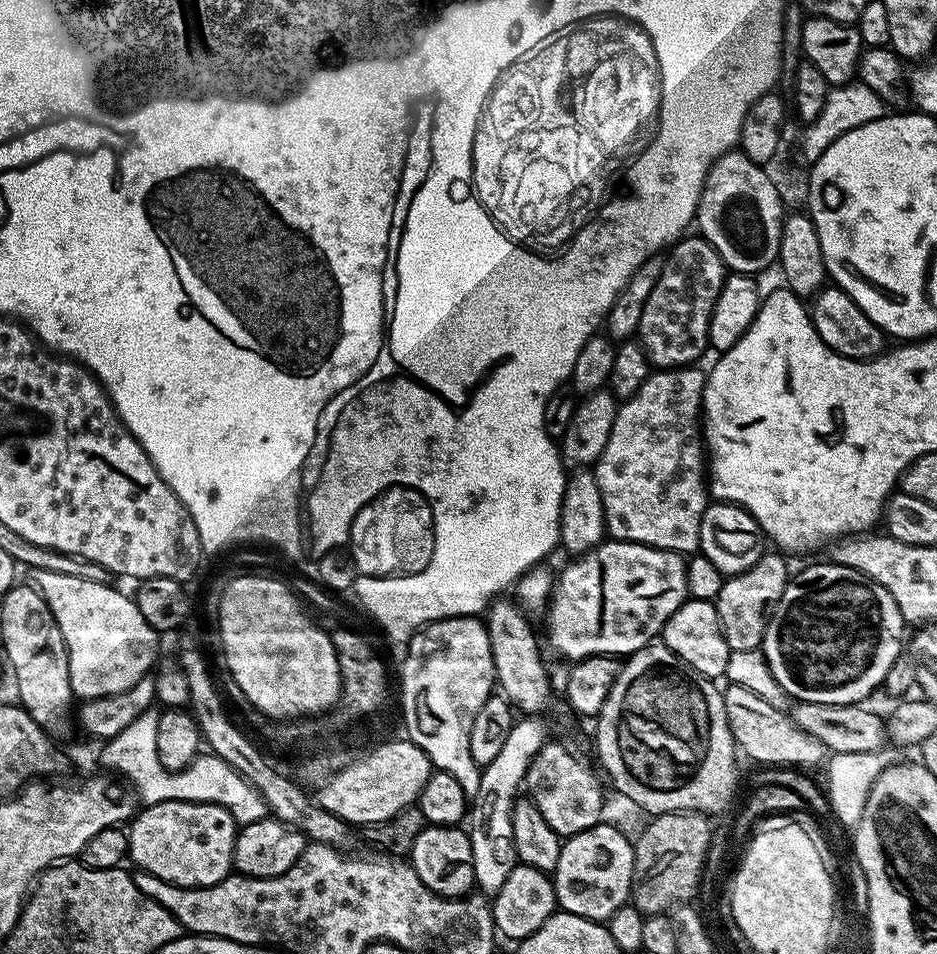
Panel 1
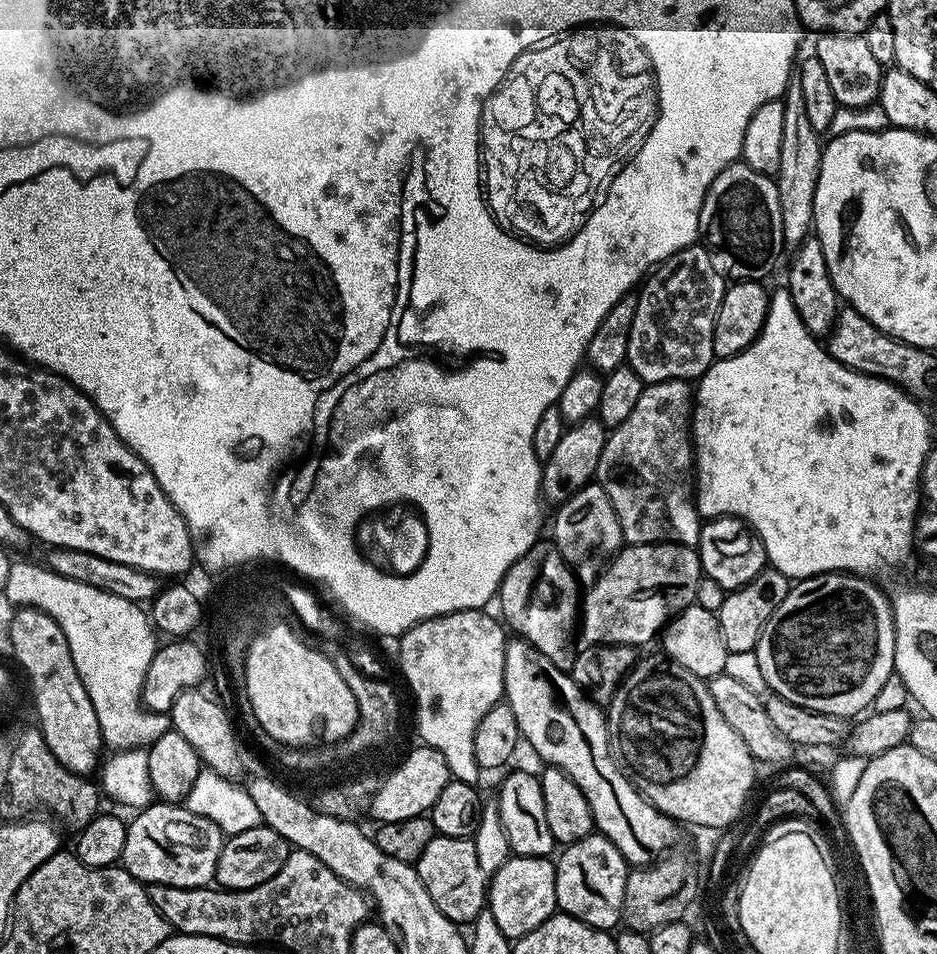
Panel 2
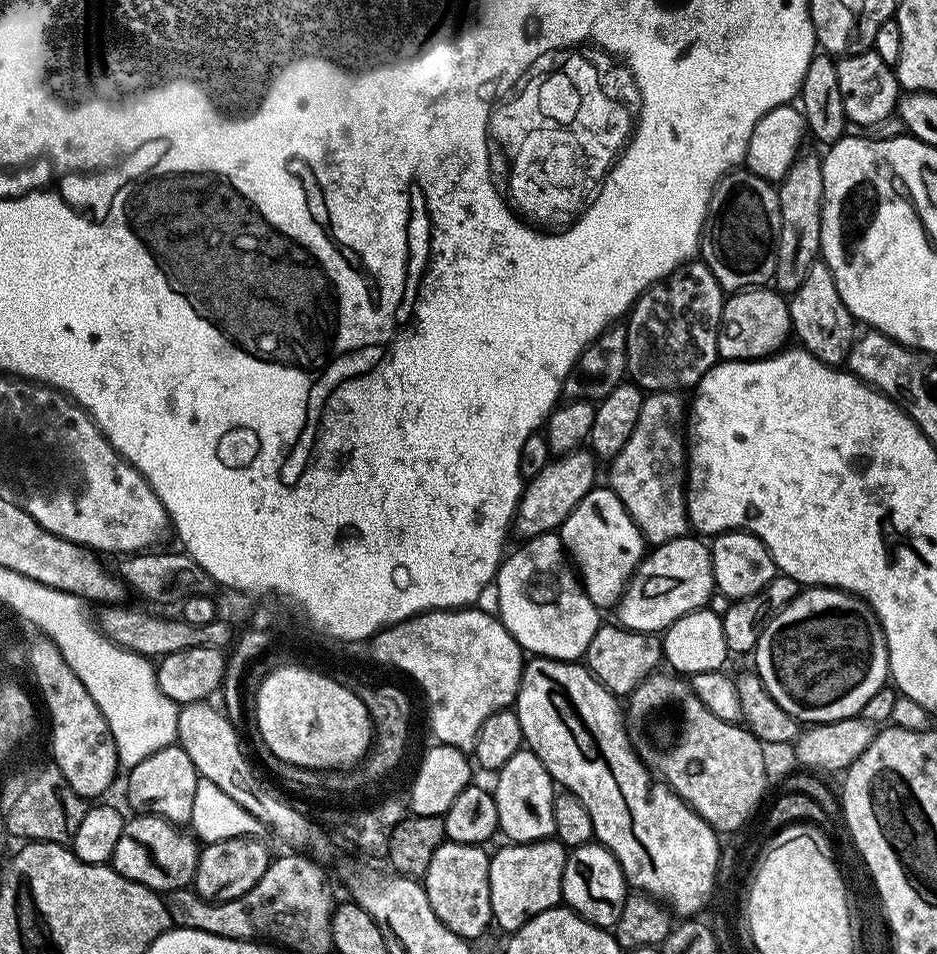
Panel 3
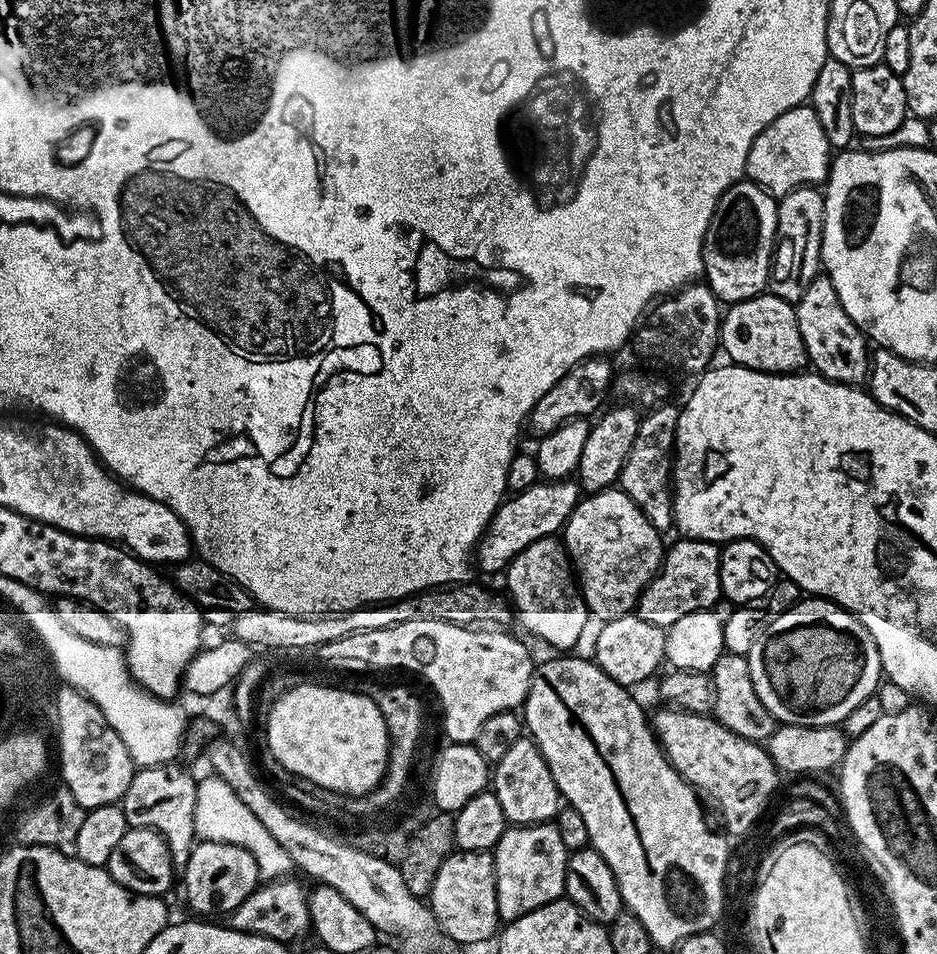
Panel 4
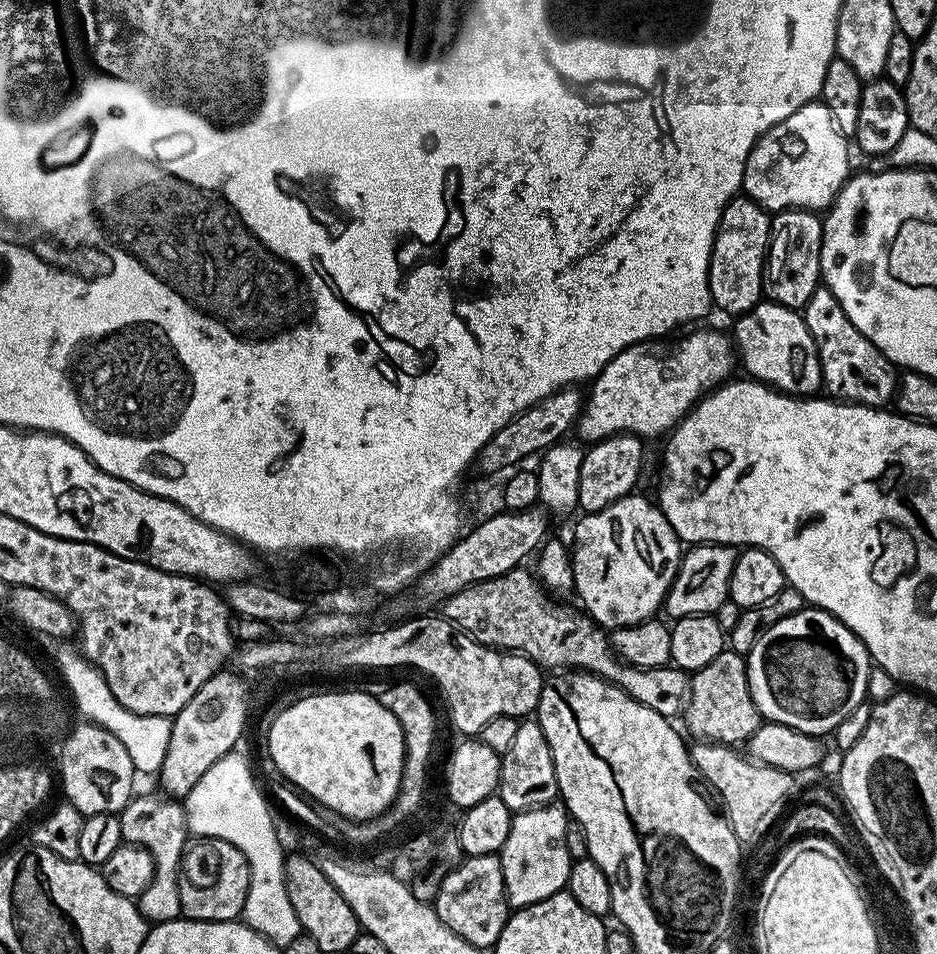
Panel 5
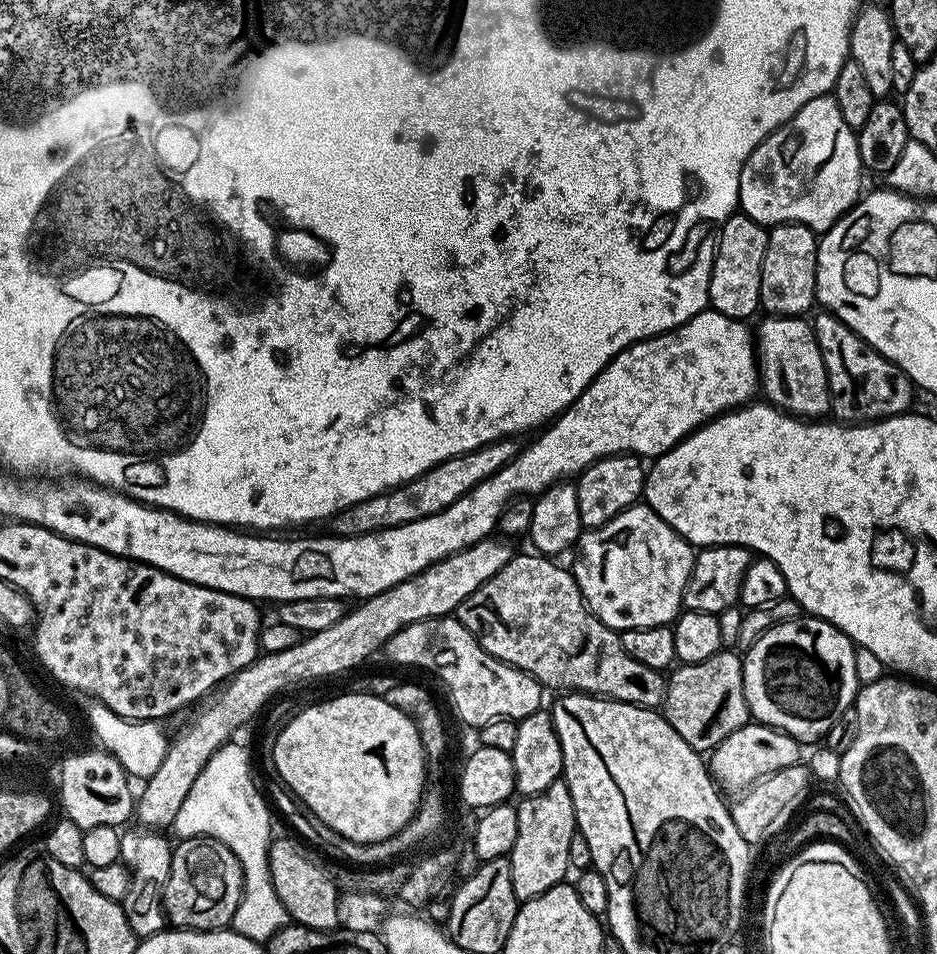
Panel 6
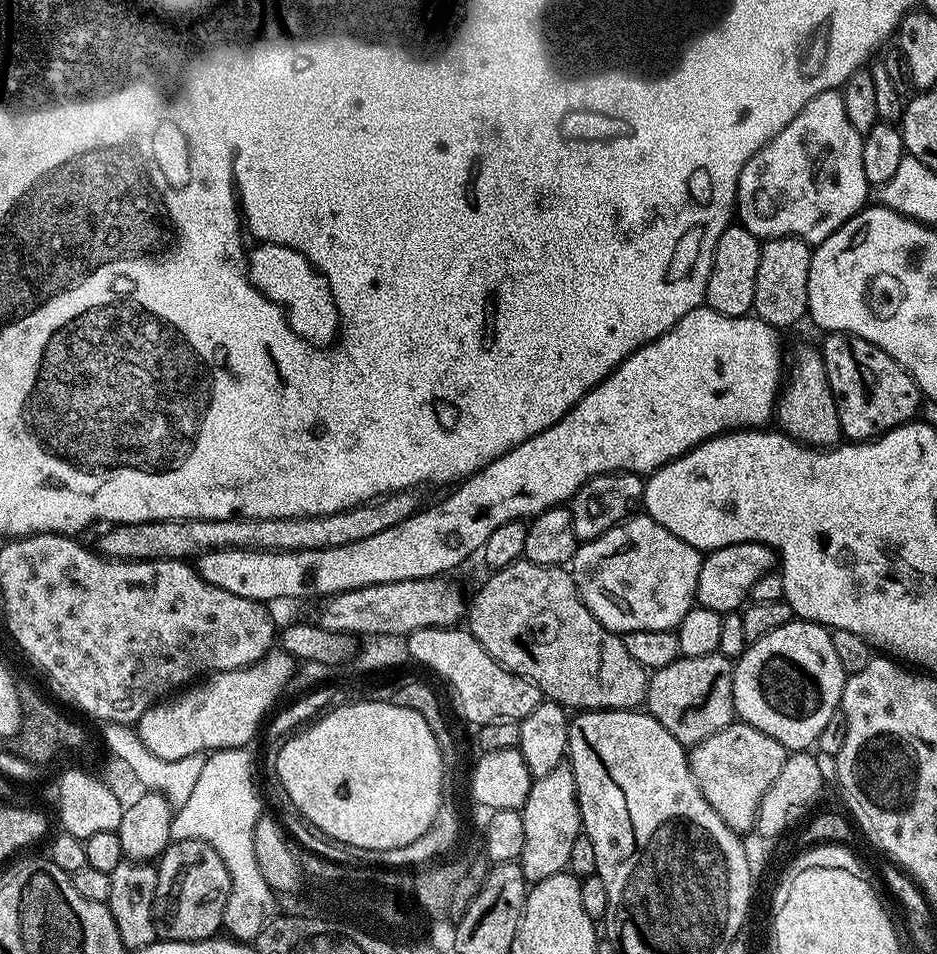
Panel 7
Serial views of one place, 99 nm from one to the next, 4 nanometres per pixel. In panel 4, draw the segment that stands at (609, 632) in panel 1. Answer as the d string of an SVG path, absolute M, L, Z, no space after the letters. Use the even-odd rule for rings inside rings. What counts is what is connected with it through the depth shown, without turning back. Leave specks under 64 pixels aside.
M680 538L677 541L673 548L671 545L665 551L660 571L645 586L638 601L638 615L646 618L646 622L654 622L654 626L665 630L674 622L678 622L678 618L682 618L682 614L712 609L716 600L722 596L720 591L720 548L710 540Z

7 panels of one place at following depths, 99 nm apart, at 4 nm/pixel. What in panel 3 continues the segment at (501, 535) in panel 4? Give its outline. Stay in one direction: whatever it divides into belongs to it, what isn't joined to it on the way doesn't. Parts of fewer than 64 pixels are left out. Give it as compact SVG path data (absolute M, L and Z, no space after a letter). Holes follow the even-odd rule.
M581 446L574 452L557 455L534 479L527 481L520 493L520 505L516 507L516 515L514 517L515 535L517 532L520 538L527 541L536 535L556 532L563 526L566 518L570 518L574 506L578 506L578 502L582 502L582 498L586 498L586 494L590 494L590 490L597 487L596 464L598 465L597 457L587 447Z

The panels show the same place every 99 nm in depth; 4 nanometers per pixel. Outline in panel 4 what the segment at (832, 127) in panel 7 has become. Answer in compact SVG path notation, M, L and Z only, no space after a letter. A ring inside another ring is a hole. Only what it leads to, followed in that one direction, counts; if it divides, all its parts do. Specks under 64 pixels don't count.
M801 106L786 110L786 114L774 118L770 126L760 131L758 138L754 138L754 146L750 146L744 170L747 179L779 198L795 188L827 181L829 167L830 149L826 134L822 134L822 122L818 122L818 114L814 114L812 107Z

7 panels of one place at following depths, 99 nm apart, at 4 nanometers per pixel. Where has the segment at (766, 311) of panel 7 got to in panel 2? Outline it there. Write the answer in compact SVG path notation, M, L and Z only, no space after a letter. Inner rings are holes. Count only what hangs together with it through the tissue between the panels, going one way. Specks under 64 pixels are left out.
M799 75L788 78L788 85L782 97L784 119L782 125L782 158L774 177L778 186L778 206L782 206L782 234L785 249L795 250L803 240L809 239L814 225L814 190L818 186L820 159L824 153L822 136L810 126L806 106L802 99L802 82Z

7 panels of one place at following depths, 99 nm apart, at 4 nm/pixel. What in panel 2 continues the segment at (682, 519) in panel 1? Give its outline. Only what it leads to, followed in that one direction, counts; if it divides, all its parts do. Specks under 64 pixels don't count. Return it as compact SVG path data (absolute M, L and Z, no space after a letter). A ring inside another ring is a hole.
M667 380L657 384L645 384L642 398L634 402L630 418L608 433L606 446L602 446L602 458L598 458L595 483L606 490L614 514L618 514L618 526L624 535L624 544L684 544L696 548L700 542L702 517L696 509L696 481L694 479L694 449L690 417L694 407L694 388L686 380Z

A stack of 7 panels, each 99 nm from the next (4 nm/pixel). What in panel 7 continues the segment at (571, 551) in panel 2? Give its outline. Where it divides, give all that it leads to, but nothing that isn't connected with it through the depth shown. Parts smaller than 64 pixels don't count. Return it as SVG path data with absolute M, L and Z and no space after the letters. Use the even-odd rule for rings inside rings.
M636 514L606 530L606 534L583 541L570 561L570 571L585 606L592 611L594 618L598 618L600 625L611 632L623 634L634 630L676 630L682 618L686 618L694 606L701 559L701 549L682 542L682 538L670 534L670 530L663 528L651 516Z

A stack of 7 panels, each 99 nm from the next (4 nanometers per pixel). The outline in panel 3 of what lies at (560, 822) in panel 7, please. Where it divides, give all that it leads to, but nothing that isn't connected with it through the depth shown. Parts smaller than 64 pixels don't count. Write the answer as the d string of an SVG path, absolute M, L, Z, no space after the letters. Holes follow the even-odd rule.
M539 840L529 844L505 843L505 848L493 851L490 856L490 906L492 907L492 923L504 934L518 931L530 918L542 914L542 910L557 907L562 900L562 874L566 866L568 852L559 840Z

